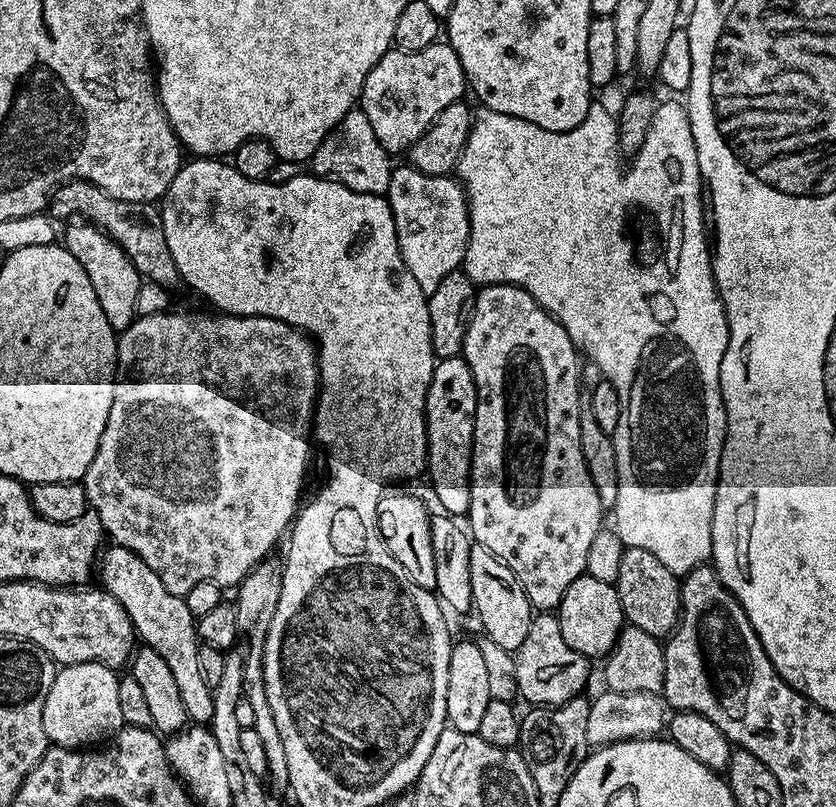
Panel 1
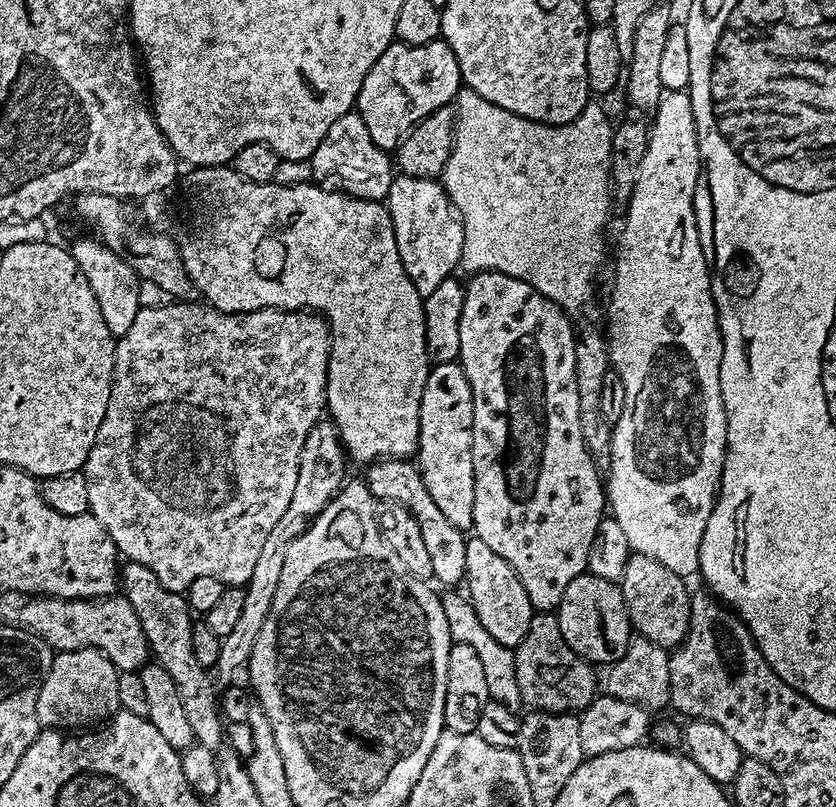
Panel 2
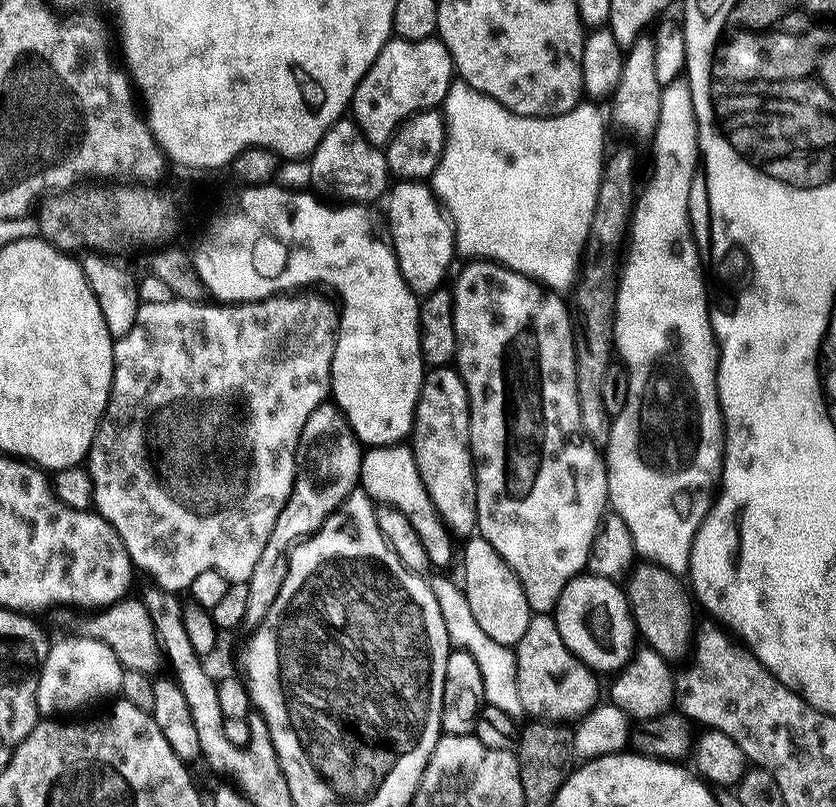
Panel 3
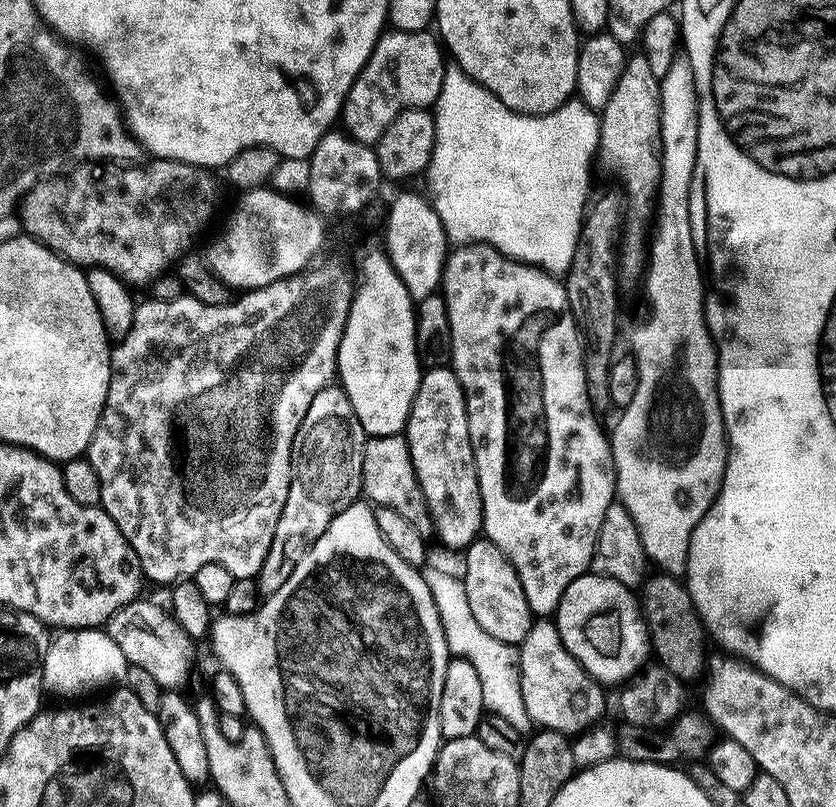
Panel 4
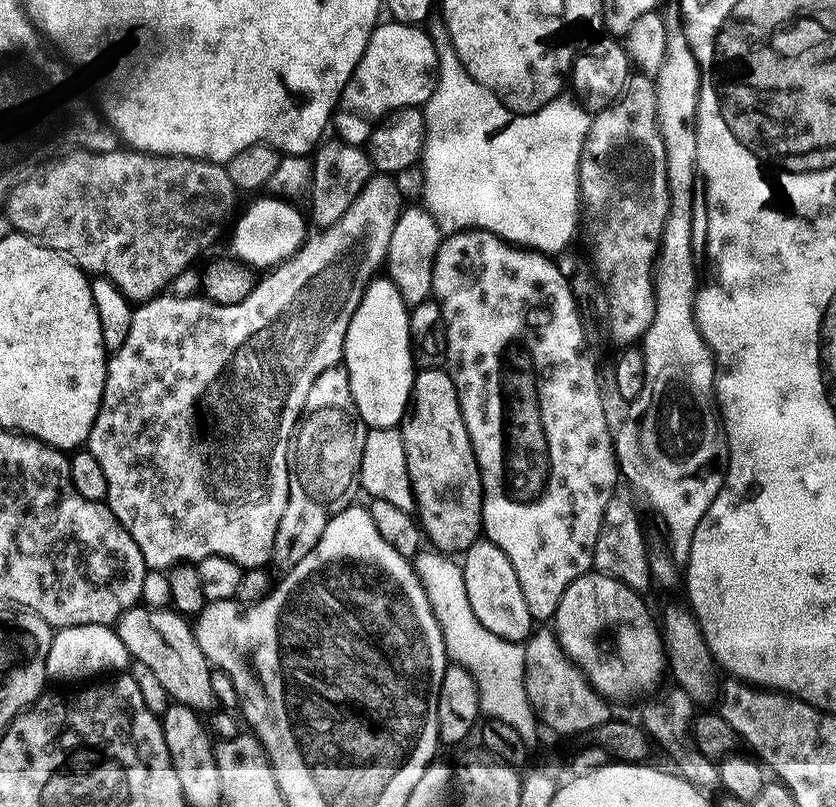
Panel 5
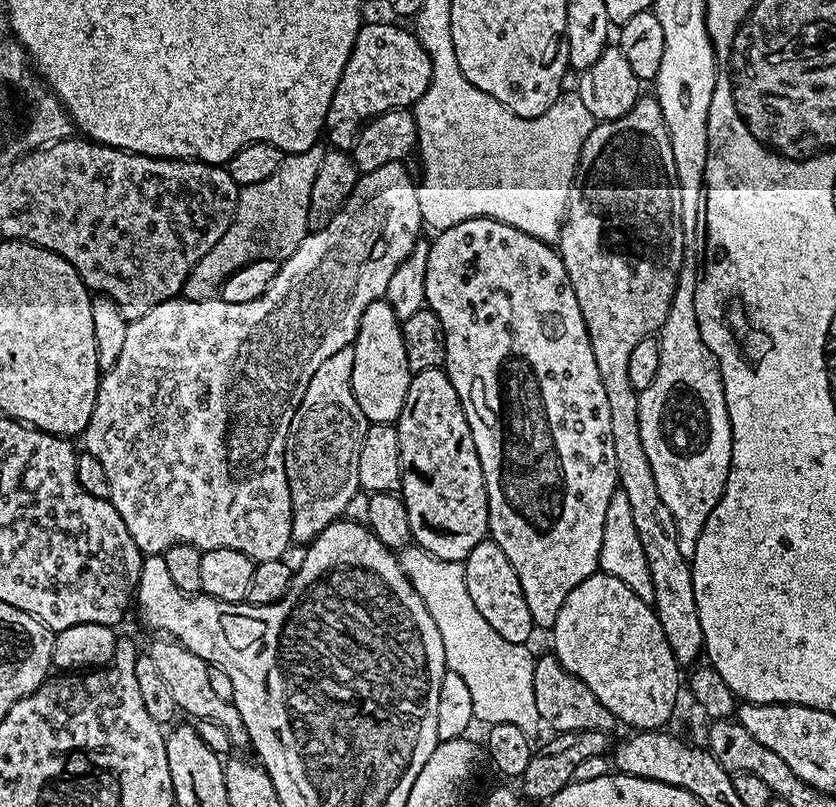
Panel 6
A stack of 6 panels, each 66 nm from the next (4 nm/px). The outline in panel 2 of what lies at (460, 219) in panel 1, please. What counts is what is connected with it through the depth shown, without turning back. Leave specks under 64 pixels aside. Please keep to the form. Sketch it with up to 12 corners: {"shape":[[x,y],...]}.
{"shape":[[393,179],[386,207],[420,297],[457,271],[460,217],[439,179]]}

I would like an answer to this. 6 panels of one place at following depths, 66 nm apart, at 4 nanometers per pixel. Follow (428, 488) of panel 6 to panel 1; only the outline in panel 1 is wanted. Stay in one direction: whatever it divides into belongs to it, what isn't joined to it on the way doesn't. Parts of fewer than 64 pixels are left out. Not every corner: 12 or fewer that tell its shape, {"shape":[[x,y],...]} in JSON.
{"shape":[[439,361],[424,407],[426,476],[453,518],[470,506],[476,387]]}

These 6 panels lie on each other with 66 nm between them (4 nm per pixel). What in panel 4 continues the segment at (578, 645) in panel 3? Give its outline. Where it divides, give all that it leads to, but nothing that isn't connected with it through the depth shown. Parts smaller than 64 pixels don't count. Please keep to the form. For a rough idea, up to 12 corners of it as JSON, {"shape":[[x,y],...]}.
{"shape":[[574,578],[554,623],[604,686],[631,681],[654,648],[637,593]]}

